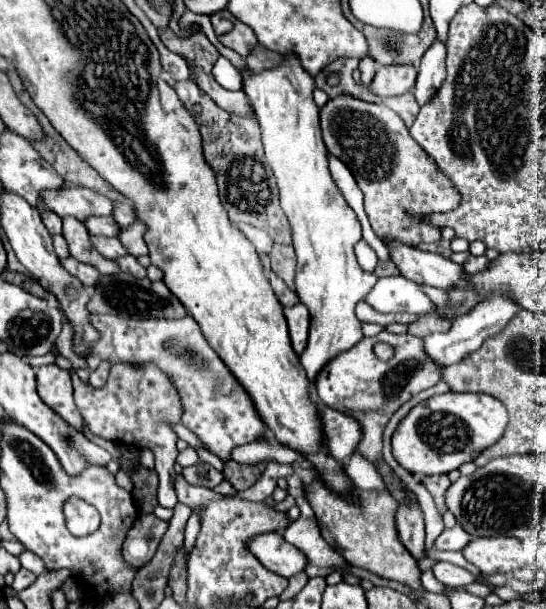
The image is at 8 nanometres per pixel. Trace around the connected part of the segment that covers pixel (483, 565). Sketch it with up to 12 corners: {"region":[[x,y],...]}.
{"region":[[477,537],[463,557],[483,575],[525,570],[519,539]]}

